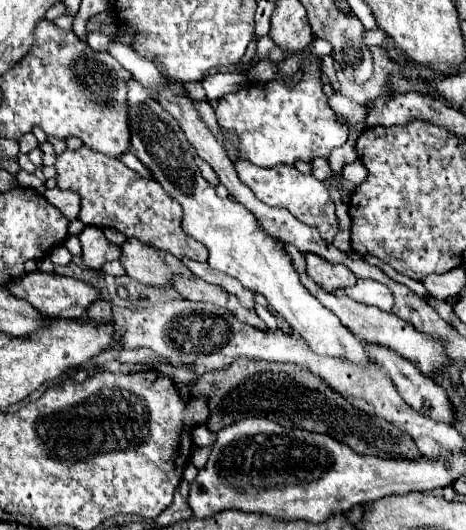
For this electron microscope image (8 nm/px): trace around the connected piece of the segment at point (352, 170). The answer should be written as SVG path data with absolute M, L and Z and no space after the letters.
M356 160L356 162L352 162L352 164L348 164L348 166L344 166L344 170L342 170L342 176L344 176L344 180L348 180L348 182L352 182L354 186L358 186L360 182L364 182L366 180L366 170L364 170L364 166Z

